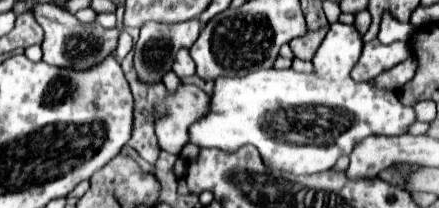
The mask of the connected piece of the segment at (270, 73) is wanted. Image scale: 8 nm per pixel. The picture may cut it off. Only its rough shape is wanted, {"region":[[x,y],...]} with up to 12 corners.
{"region":[[330,24],[314,74],[216,78],[190,144],[254,144],[270,168],[330,170],[416,120],[354,82],[362,35]]}

